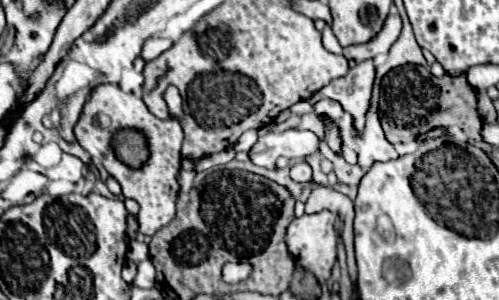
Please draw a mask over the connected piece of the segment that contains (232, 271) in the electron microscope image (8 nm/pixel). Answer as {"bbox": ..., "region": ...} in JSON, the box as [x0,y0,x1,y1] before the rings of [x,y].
{"bbox":[223,263,251,283],"region":[[[225,263],[223,267],[223,281],[225,283],[239,283],[251,275],[249,263]]]}

